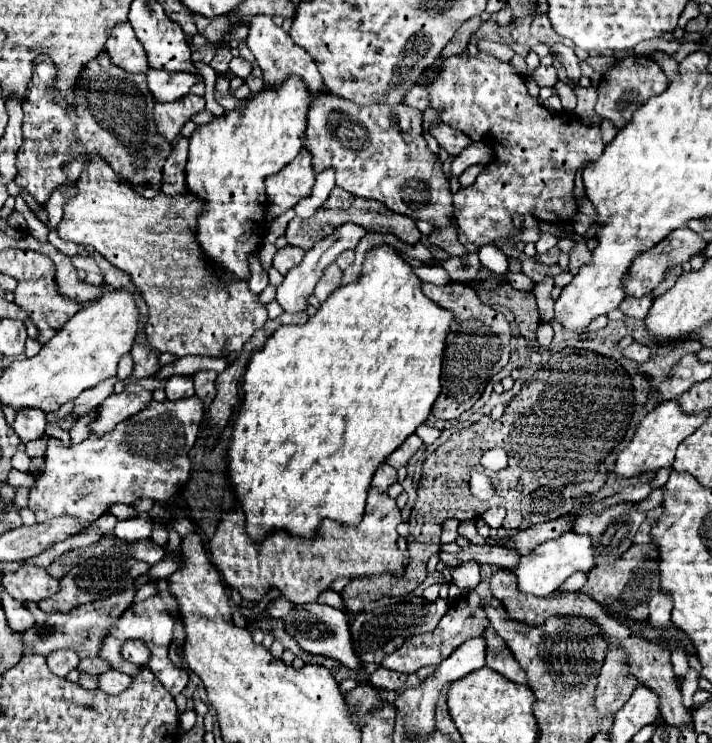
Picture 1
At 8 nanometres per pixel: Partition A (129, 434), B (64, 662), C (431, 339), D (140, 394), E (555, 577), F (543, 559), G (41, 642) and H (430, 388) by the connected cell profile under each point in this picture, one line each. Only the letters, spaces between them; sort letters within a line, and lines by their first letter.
A
B
C H
D
E F
G

